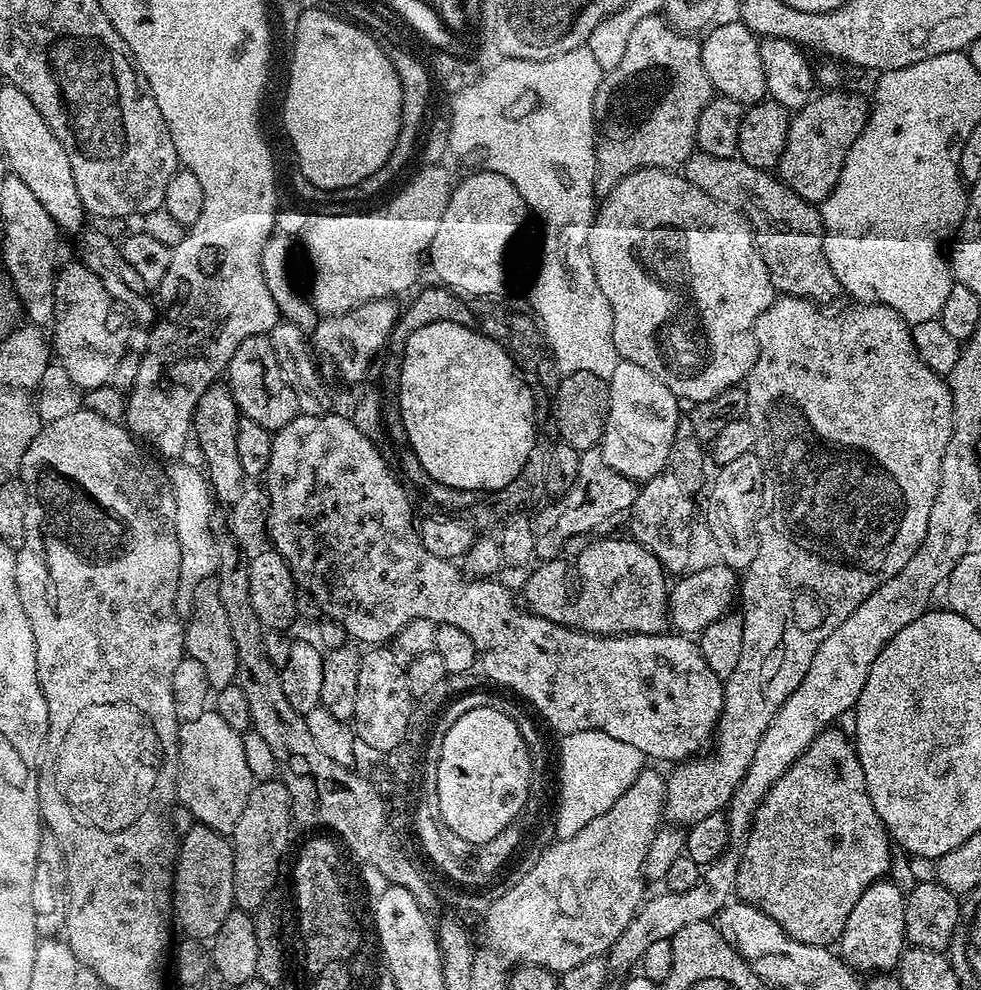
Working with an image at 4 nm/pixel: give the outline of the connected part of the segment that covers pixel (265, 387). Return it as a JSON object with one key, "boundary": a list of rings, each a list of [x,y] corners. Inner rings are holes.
{"boundary":[[[267,335],[246,338],[246,342],[234,350],[226,369],[226,385],[241,417],[258,422],[258,426],[268,432],[275,434],[298,414],[295,392],[287,376],[282,374],[282,366],[278,366],[274,346]]]}

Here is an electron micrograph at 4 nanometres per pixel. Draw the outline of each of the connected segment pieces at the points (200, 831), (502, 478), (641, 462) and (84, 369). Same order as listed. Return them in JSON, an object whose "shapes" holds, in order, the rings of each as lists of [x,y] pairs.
{"shapes":[[[[199,822],[191,825],[185,836],[178,840],[176,853],[176,871],[172,873],[172,916],[174,924],[184,931],[185,937],[207,941],[216,935],[216,931],[222,926],[226,914],[234,908],[234,854],[232,853],[231,839],[225,833],[215,832],[213,828],[207,828]]],[[[435,322],[423,326],[410,337],[408,345],[406,345],[405,357],[402,358],[399,395],[402,422],[405,424],[407,435],[407,447],[416,452],[417,458],[419,462],[422,462],[427,474],[437,479],[438,482],[445,483],[446,486],[477,494],[500,492],[506,486],[510,486],[510,482],[514,482],[514,478],[518,478],[518,474],[525,472],[526,462],[530,458],[532,448],[536,445],[538,425],[536,425],[536,400],[532,397],[532,390],[534,391],[533,385],[526,379],[524,372],[517,367],[512,353],[498,341],[485,335],[484,332],[458,322]]],[[[629,360],[614,366],[608,393],[610,410],[602,441],[606,462],[631,480],[645,482],[654,478],[669,467],[671,444],[682,419],[681,401],[650,370],[642,370],[642,366],[634,366]]],[[[73,262],[56,272],[56,315],[50,332],[56,335],[54,356],[78,387],[89,390],[111,385],[118,360],[129,351],[129,313],[125,312],[108,287],[85,264]]]]}

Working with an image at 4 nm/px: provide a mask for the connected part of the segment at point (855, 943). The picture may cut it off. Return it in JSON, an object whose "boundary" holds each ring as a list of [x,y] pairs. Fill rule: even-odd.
{"boundary":[[[891,879],[877,880],[870,885],[866,894],[858,898],[858,906],[850,910],[850,918],[846,918],[846,926],[838,941],[838,952],[849,968],[860,974],[877,972],[891,973],[897,967],[900,956],[906,949],[904,935],[904,901],[905,889],[891,884]]]}

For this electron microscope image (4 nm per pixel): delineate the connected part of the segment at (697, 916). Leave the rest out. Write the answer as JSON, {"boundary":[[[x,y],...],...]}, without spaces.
{"boundary":[[[735,851],[723,852],[714,863],[703,869],[699,883],[686,892],[661,891],[661,896],[645,899],[636,917],[618,934],[618,942],[608,953],[606,959],[608,967],[613,973],[620,972],[623,968],[639,965],[640,957],[644,955],[646,946],[659,940],[671,940],[682,926],[690,926],[690,922],[702,922],[719,917],[722,906],[733,903],[736,896],[736,871],[740,865],[740,856]]]}

